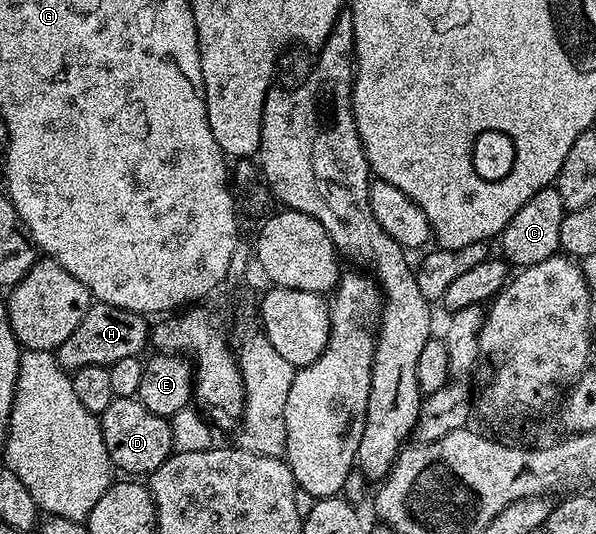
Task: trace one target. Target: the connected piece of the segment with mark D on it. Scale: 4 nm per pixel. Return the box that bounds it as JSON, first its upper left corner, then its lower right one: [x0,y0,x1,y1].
[98,397,174,476]

